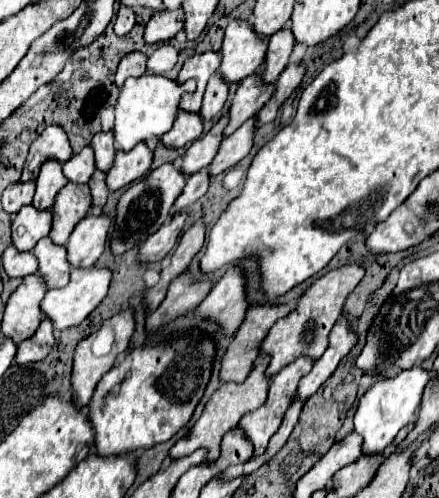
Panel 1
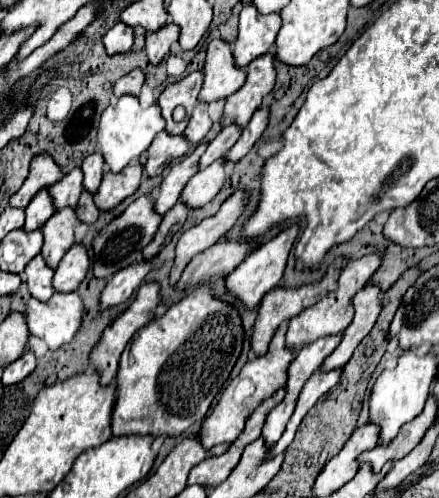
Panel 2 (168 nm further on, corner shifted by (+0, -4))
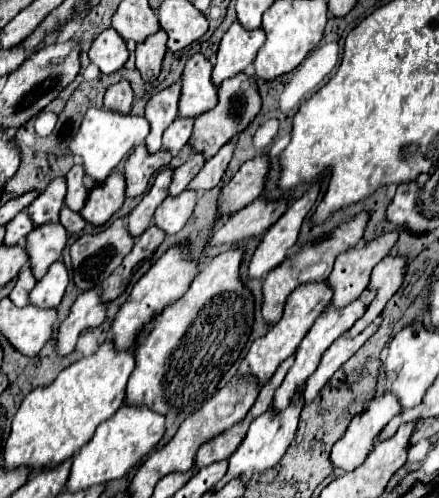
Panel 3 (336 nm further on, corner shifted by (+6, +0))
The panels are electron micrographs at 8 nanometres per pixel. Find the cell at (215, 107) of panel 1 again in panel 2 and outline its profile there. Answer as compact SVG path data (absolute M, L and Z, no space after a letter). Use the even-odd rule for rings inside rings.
M198 104L192 112L192 116L190 116L190 122L188 122L186 130L184 130L184 138L190 144L200 144L210 128L212 128L212 120L208 116L208 106Z

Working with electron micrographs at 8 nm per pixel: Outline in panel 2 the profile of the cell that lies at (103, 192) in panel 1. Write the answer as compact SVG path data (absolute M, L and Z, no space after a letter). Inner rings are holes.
M82 194L80 200L78 200L78 208L76 208L76 214L78 214L78 220L84 222L84 224L94 224L100 216L100 210L94 208L94 202L92 202L92 194Z

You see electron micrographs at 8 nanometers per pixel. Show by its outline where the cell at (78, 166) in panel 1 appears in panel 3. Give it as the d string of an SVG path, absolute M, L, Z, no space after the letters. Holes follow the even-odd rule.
M56 178L48 184L48 188L28 206L28 212L34 220L34 226L46 224L46 222L58 222L60 208L64 206L66 198L66 178Z

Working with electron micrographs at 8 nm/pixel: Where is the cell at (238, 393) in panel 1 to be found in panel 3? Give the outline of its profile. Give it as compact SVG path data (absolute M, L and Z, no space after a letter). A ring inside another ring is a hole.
M320 282L320 284L306 284L306 286L298 286L298 290L294 290L294 294L290 294L290 298L286 300L286 306L284 306L284 314L282 314L282 320L272 326L268 330L266 336L254 340L250 352L246 354L246 358L242 360L240 368L238 368L238 376L254 376L258 386L264 386L264 382L268 382L276 368L296 352L298 344L302 342L302 338L306 336L306 332L310 330L310 326L314 324L314 320L322 314L322 310L328 306L332 298L332 290L326 286L326 282Z

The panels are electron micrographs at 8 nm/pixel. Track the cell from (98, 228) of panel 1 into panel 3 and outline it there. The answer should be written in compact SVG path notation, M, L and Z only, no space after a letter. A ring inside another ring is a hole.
M58 260L50 266L46 276L42 280L38 280L34 290L30 292L30 304L42 306L42 308L58 306L68 284L70 284L68 268L62 260Z

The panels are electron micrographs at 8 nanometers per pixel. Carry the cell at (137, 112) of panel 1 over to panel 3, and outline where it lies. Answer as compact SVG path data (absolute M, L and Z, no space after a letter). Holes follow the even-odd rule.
M88 108L84 122L80 126L80 132L70 142L70 154L82 158L84 170L94 182L104 182L110 176L110 172L120 164L120 160L128 156L128 152L136 144L144 142L148 130L150 130L150 124L146 122L144 116L118 114L106 108Z

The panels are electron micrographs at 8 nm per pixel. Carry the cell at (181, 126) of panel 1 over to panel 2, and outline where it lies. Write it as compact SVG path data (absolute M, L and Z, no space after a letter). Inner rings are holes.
M160 132L148 148L148 160L144 164L146 176L148 178L160 176L172 160L182 158L184 154L188 154L188 150L190 150L190 144L184 142L182 136L170 136L166 132Z

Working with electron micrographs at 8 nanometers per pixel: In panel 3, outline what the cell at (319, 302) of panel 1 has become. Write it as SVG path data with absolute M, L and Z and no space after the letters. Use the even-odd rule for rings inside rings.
M388 232L384 236L378 236L366 244L354 246L352 250L340 254L336 258L332 274L326 280L326 284L334 292L328 308L342 310L346 304L354 302L354 298L358 298L366 290L372 268L382 258L388 256L396 240L398 240L398 232Z

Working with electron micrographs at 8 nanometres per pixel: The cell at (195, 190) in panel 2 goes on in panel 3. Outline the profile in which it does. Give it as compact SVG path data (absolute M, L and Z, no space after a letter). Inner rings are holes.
M186 188L182 194L174 198L166 198L158 206L152 224L162 228L166 234L176 234L178 230L182 230L186 220L192 216L196 200L198 200L198 192L190 188Z

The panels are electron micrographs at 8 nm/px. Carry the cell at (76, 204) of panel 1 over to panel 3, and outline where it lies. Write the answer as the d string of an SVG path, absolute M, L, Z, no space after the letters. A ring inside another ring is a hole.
M46 222L46 226L36 226L28 234L28 254L30 254L30 268L34 276L40 280L52 262L56 262L66 246L68 232L60 222Z

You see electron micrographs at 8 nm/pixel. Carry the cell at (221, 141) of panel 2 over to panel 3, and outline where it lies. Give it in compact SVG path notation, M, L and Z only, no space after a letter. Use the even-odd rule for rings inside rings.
M194 154L184 166L176 168L176 170L174 170L174 176L172 176L172 182L170 182L170 196L176 196L176 194L180 194L182 190L186 190L188 184L192 182L192 178L200 172L202 166L204 166L202 154Z

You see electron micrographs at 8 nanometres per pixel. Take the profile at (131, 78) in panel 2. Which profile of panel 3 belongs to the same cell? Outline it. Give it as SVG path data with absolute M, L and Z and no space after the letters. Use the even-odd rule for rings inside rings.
M122 80L122 82L108 86L108 90L104 94L104 106L110 108L110 110L128 114L130 106L132 106L132 98L134 98L134 92L132 92L130 82Z

